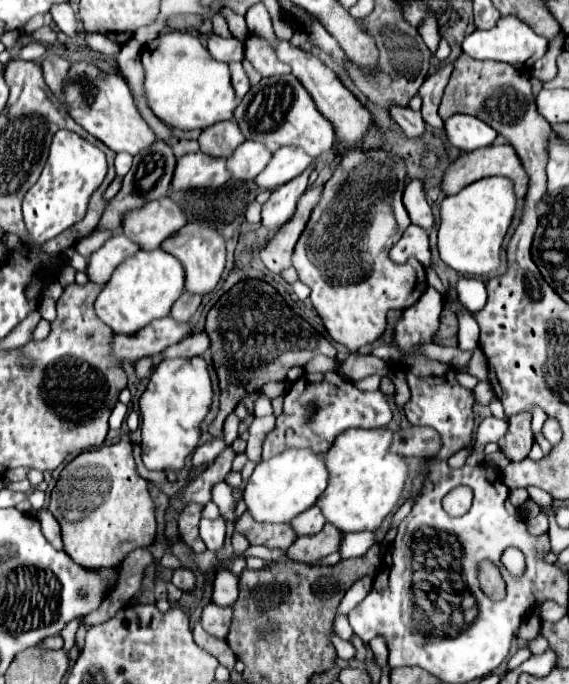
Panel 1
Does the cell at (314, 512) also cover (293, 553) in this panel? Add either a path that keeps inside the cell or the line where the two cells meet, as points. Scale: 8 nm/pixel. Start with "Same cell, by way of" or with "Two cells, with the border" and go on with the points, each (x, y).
Two cells, with the border (297, 537), (317, 534), (318, 532), (320, 532), (320, 530), (322, 530), (322, 528), (327, 523)

